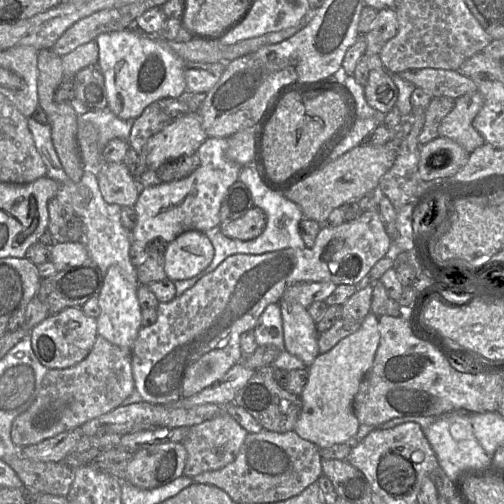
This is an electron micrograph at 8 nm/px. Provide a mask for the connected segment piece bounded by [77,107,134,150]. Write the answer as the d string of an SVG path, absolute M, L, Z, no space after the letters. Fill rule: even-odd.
M108 107L77 115L78 120L88 122L95 127L100 150L103 150L107 143L114 138L128 141L134 123L134 119L122 120L118 118Z

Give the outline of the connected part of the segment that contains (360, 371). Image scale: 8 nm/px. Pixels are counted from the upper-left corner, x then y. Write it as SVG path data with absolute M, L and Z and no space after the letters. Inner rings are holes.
M370 312L360 328L340 340L329 352L319 354L309 367L309 377L300 398L302 407L294 431L320 449L346 443L358 432L360 423L353 403L359 386L371 369L380 343L379 317Z

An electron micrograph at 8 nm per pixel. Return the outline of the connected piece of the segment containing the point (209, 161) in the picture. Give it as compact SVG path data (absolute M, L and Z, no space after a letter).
M208 137L197 150L200 165L189 176L172 181L162 182L153 187L140 189L140 194L134 205L137 222L130 232L133 242L147 244L153 239L163 239L167 243L173 241L180 234L187 231L206 232L220 225L220 206L228 188L238 180L242 166L226 157L227 138Z

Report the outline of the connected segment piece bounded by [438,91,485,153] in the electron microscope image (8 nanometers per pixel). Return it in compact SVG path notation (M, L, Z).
M478 91L455 99L454 107L439 124L438 135L456 142L468 153L482 146L485 140L472 122L483 104L483 96Z

